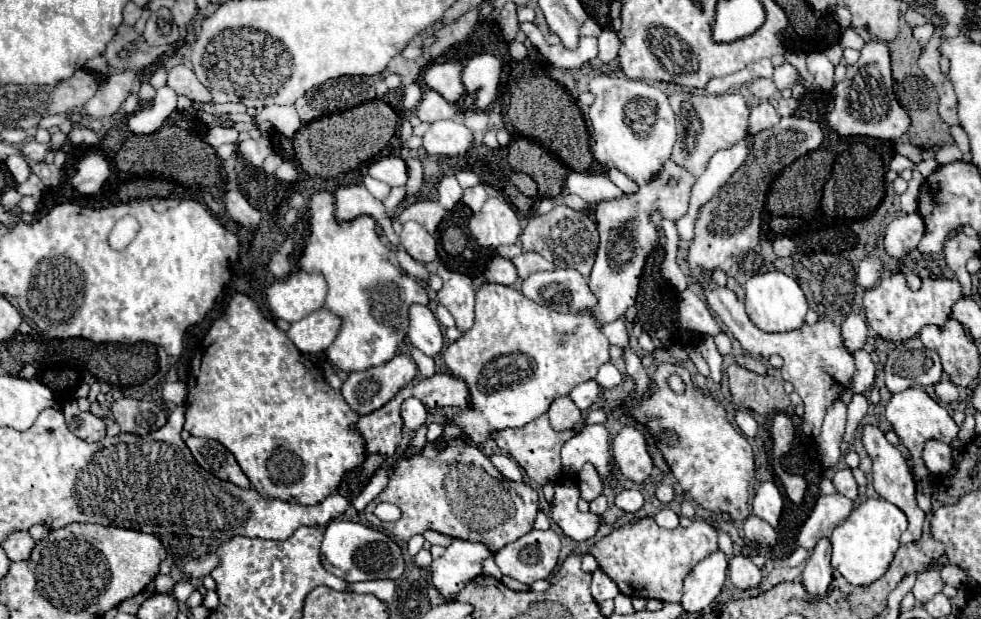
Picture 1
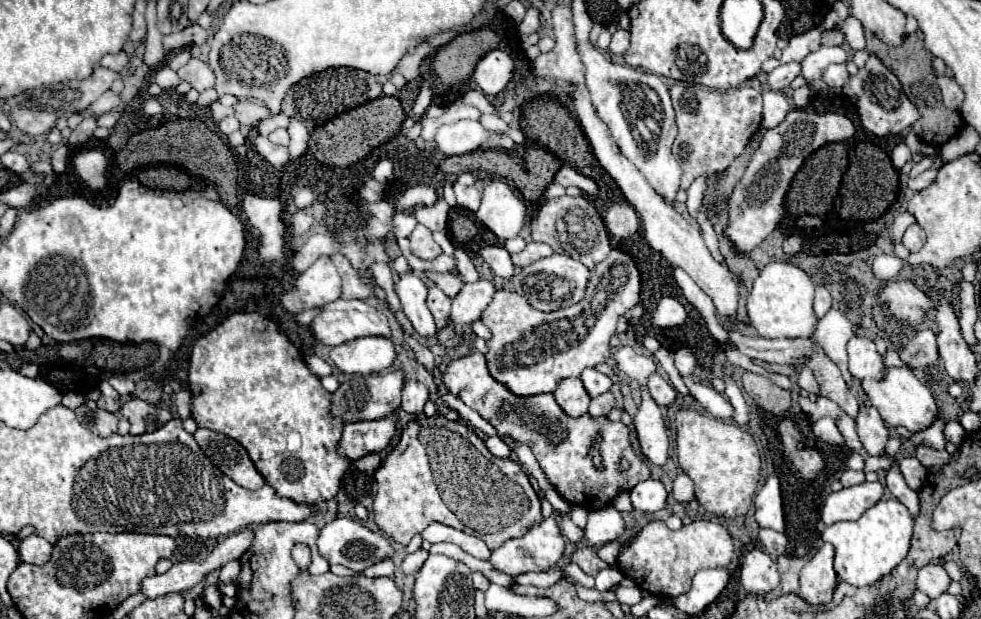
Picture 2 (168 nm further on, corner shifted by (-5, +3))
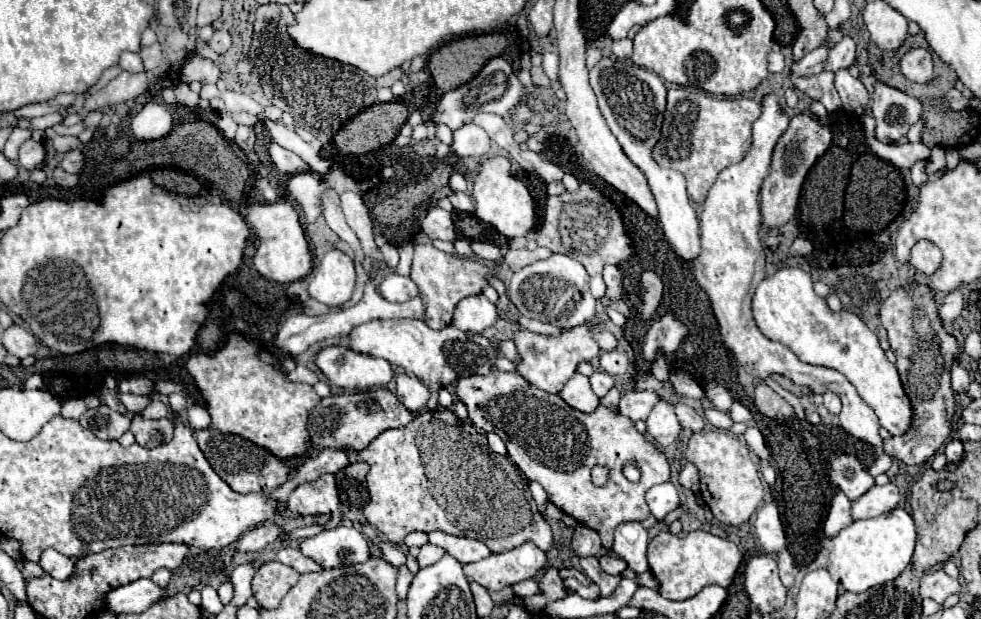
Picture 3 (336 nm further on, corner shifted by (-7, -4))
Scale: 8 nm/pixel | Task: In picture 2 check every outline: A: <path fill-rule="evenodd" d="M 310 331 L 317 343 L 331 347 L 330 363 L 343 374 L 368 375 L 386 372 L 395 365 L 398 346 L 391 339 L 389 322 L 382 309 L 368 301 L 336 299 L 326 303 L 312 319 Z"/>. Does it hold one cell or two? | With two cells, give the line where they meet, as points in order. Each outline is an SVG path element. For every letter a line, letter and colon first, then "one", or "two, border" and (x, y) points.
A: two, border (390, 338), (380, 335), (360, 336), (331, 348)

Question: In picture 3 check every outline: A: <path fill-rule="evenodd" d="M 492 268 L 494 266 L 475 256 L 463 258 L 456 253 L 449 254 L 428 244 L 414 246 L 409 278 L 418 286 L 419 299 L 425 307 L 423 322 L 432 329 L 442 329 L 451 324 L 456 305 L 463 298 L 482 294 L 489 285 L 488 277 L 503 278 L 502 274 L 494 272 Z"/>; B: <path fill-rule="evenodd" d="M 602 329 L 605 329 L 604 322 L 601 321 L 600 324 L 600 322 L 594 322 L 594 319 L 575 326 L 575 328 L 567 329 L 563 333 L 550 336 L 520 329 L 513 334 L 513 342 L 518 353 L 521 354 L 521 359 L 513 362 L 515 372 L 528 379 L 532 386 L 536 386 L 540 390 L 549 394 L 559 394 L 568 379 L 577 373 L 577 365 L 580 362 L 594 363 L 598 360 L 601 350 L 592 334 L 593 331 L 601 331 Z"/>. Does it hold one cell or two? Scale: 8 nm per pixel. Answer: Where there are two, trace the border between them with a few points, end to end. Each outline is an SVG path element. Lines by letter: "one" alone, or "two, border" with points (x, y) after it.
A: one
B: one

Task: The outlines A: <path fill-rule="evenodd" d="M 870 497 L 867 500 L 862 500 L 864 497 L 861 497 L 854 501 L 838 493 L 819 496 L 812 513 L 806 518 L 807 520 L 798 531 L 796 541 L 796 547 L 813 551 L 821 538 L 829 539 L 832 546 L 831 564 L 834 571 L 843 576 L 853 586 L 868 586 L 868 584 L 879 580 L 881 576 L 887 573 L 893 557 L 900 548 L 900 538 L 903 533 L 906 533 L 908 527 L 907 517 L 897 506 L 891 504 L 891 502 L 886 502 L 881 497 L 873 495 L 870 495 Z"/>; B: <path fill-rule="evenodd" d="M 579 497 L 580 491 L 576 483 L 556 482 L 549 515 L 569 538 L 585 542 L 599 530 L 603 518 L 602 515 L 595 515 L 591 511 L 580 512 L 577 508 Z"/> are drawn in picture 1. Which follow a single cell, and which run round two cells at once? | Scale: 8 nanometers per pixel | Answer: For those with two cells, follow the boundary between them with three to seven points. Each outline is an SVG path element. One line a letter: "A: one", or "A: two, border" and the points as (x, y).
A: two, border (857, 501), (852, 511), (829, 534), (829, 538)
B: one

